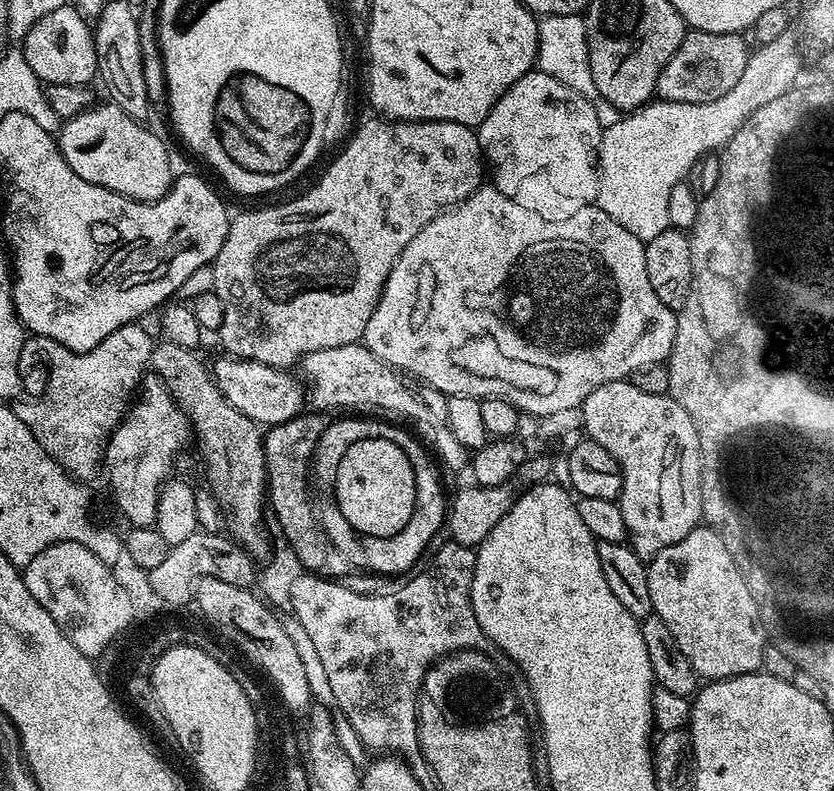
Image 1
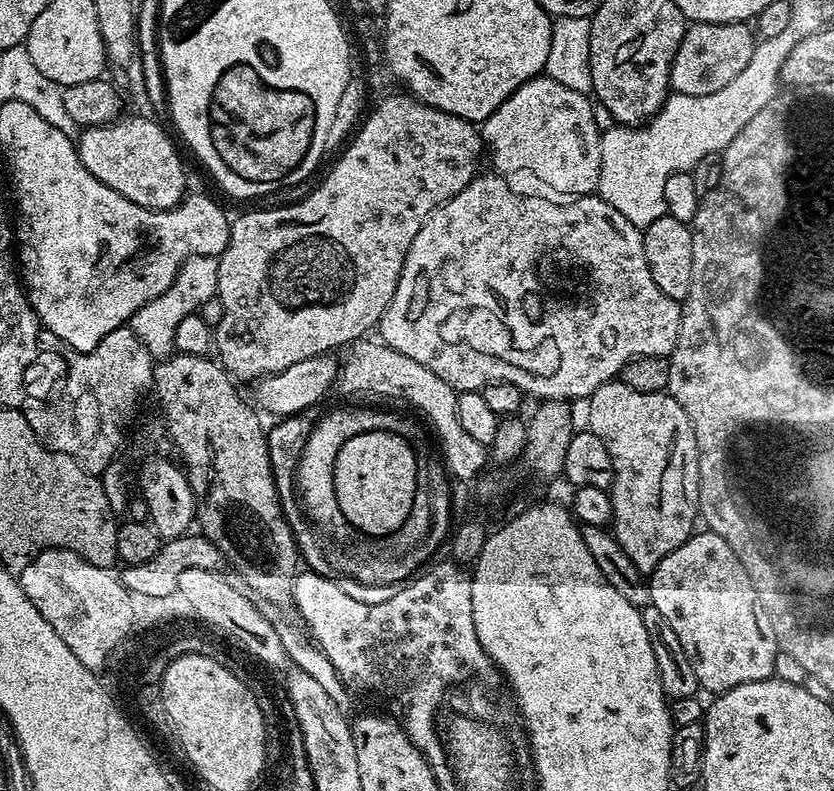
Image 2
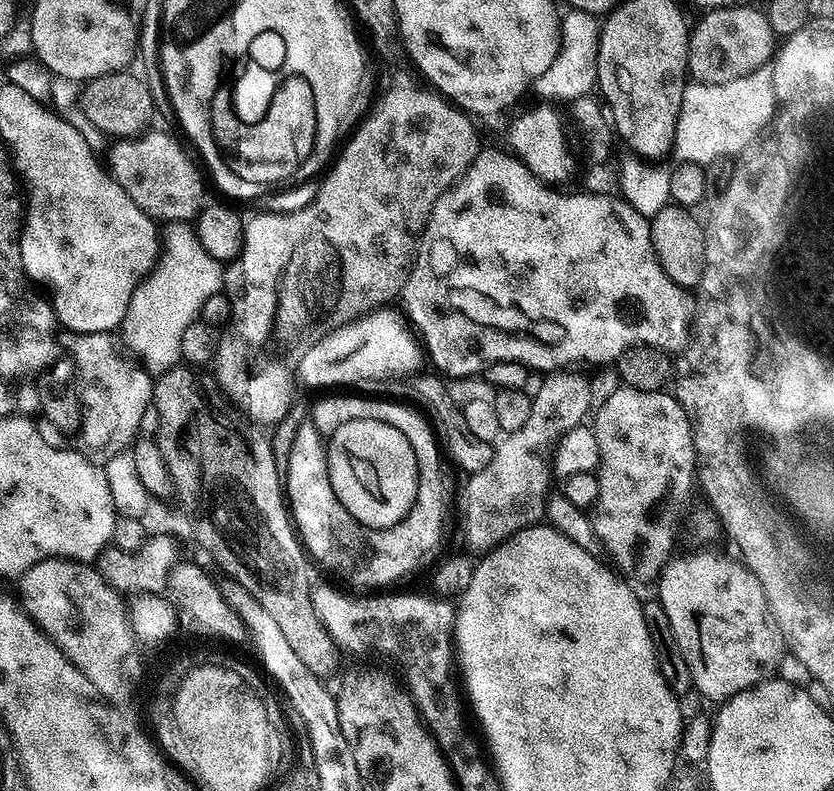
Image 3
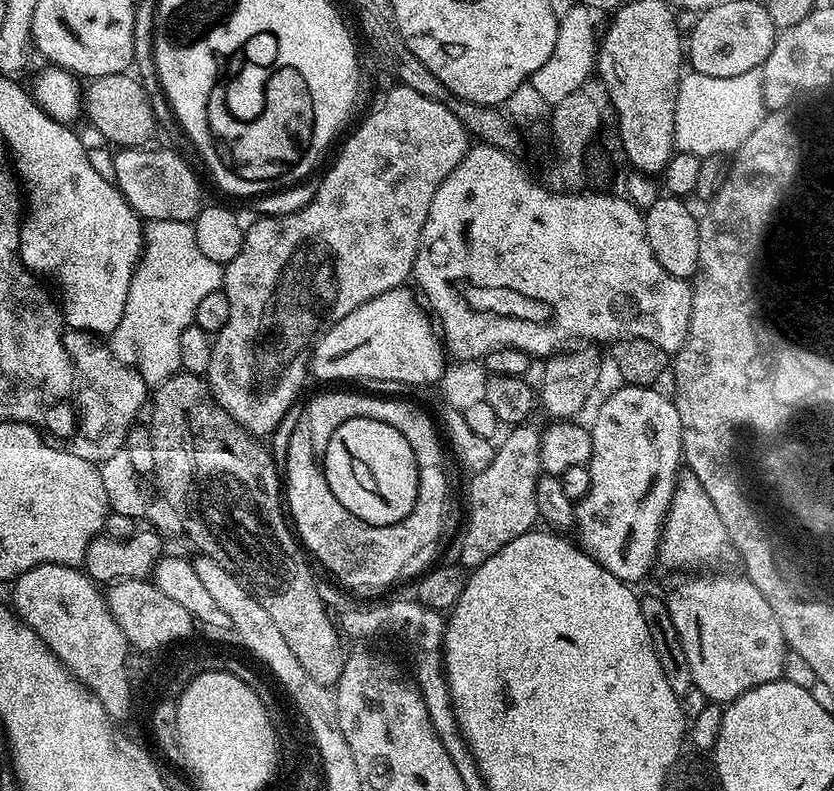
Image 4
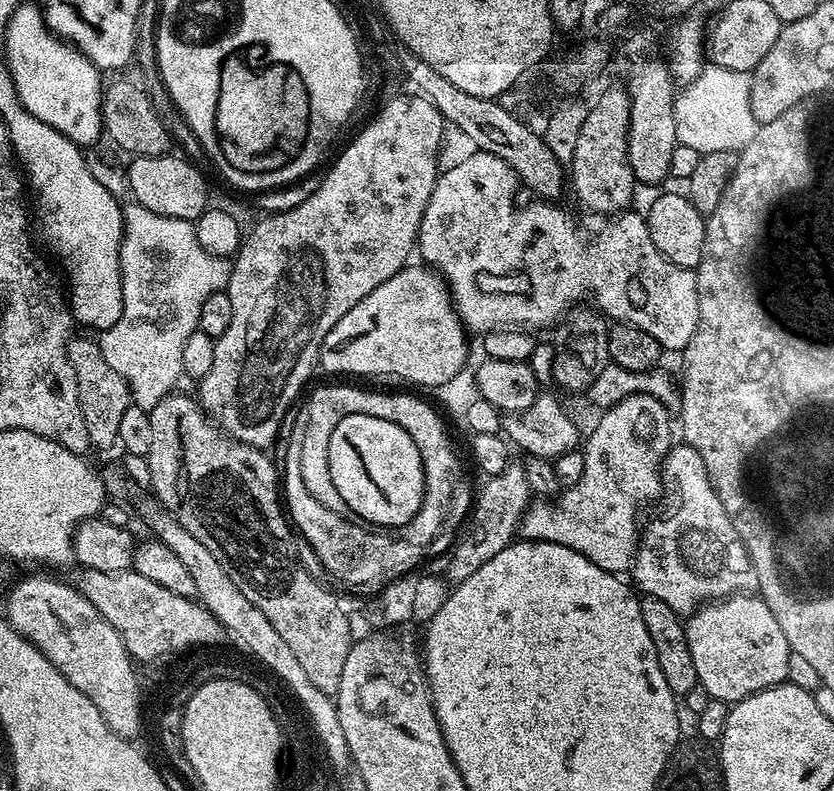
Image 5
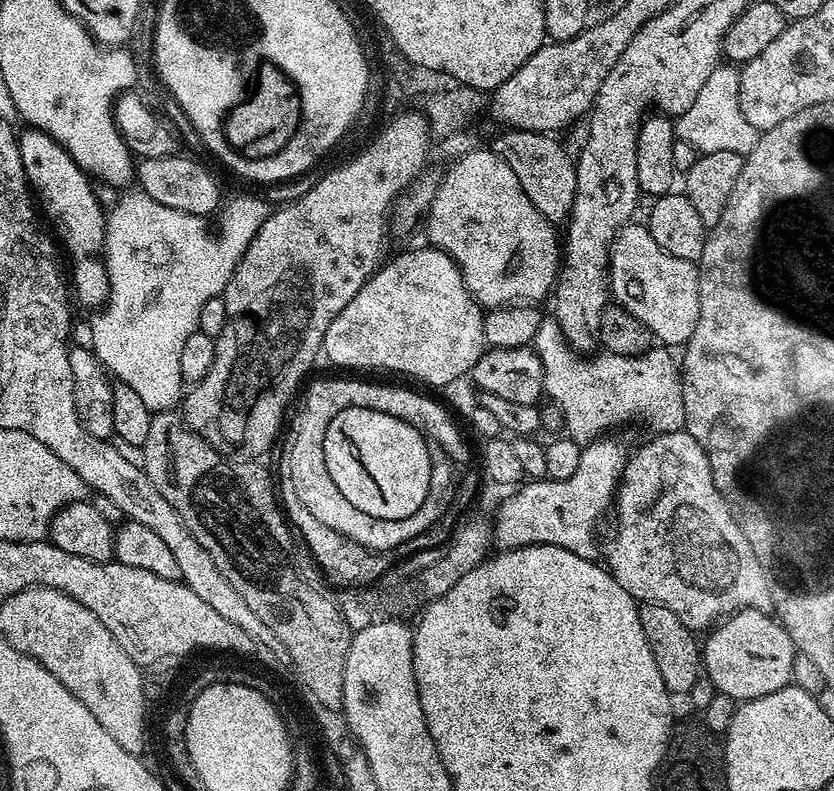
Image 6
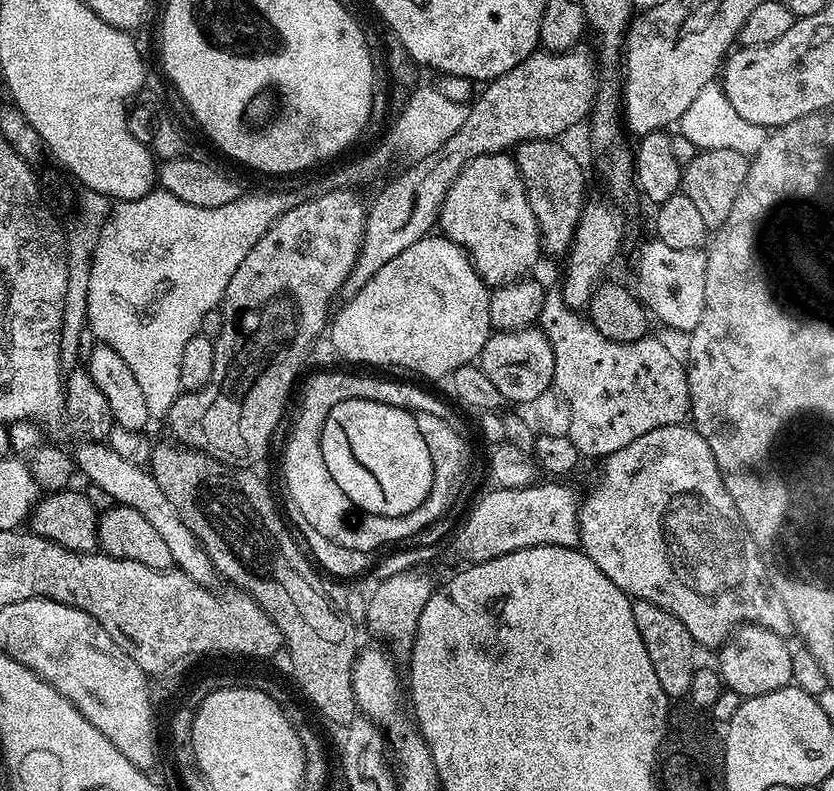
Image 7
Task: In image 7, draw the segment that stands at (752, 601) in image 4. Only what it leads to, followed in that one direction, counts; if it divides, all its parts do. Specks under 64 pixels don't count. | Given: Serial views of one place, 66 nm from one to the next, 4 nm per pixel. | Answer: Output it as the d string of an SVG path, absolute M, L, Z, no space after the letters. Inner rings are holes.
M757 624L740 625L718 652L718 671L724 687L734 690L742 698L770 694L779 688L789 687L792 683L792 648L788 643L785 637L774 634L774 630L766 630Z

